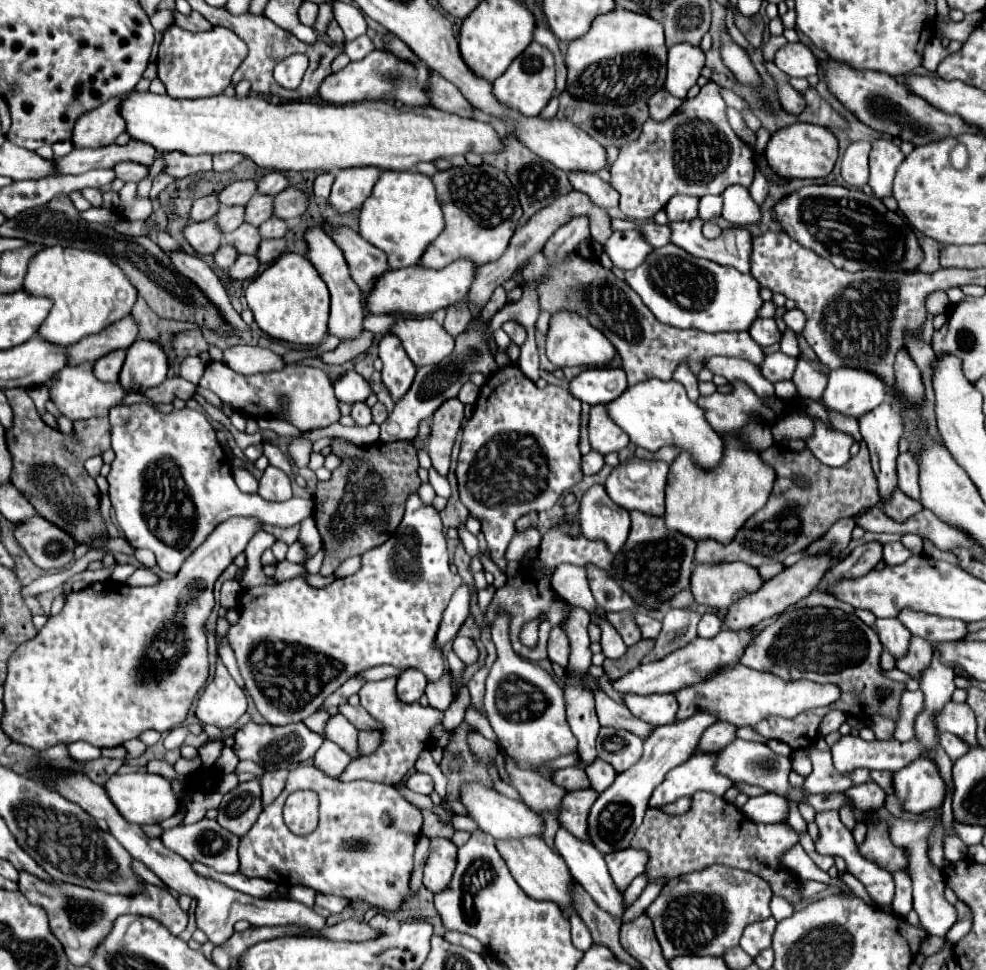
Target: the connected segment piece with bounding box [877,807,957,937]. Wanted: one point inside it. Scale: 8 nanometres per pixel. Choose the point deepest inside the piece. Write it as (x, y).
(936, 915)

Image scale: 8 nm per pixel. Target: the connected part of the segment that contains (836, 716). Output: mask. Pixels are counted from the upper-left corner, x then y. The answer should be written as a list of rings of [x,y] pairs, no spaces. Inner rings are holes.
[[[829,711],[819,725],[819,737],[825,737],[827,733],[837,731],[841,727],[841,723],[845,723],[845,719],[847,719],[847,715],[843,711]]]

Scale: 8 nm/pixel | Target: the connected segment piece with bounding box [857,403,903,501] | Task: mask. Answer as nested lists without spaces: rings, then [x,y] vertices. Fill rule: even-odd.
[[[881,403],[877,411],[869,411],[857,421],[871,453],[873,471],[879,481],[881,501],[885,501],[893,493],[893,489],[897,489],[895,459],[899,455],[897,443],[903,435],[901,417],[889,403]]]

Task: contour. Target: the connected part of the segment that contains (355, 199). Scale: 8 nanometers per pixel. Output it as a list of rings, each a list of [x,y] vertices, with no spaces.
[[[349,167],[337,171],[329,197],[331,205],[341,213],[359,209],[361,203],[371,195],[371,189],[377,183],[379,175],[381,169],[377,167]]]

